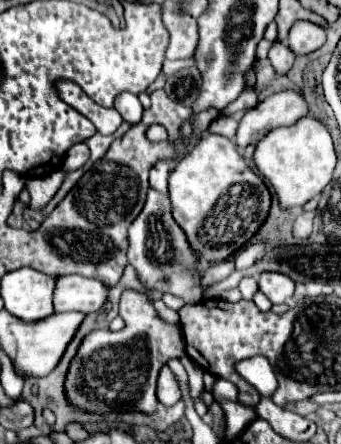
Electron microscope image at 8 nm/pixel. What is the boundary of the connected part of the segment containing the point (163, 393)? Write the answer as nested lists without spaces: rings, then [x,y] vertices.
[[[163,366],[163,368],[161,368],[156,394],[159,402],[165,406],[173,406],[175,402],[181,399],[179,382],[177,382],[175,374],[169,370],[169,366]]]

